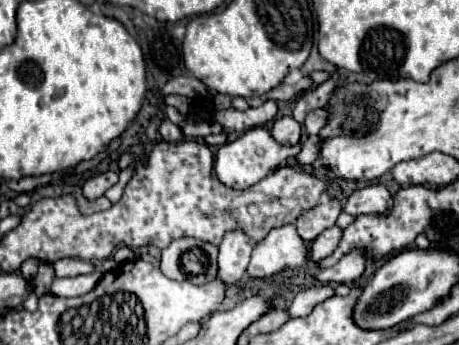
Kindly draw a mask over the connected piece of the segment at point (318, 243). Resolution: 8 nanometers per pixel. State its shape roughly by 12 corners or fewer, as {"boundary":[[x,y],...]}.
{"boundary":[[339,227],[325,229],[309,249],[309,259],[329,257],[339,243]]}

